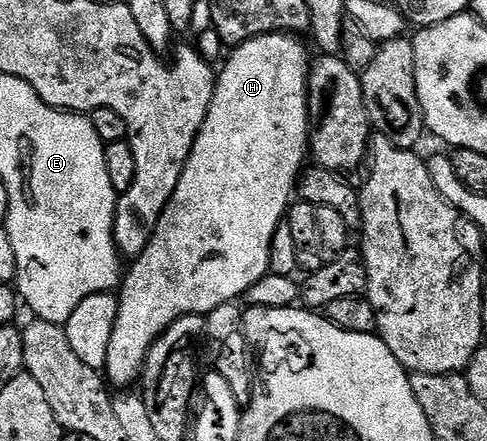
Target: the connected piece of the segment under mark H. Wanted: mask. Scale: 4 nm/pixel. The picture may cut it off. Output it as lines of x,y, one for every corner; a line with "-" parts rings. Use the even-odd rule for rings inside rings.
291,33
278,35
263,35
254,37
250,41
240,44
231,52
228,64
219,68
216,76
216,88
214,89
214,101
210,101
210,109
206,113
206,121
194,141
194,149
186,161
186,169
182,169
182,181
178,181
178,189
174,189
174,197
166,205
162,217
158,217
156,231
150,237
146,249
142,249
140,255
131,260
132,268
125,270
122,282
118,288
118,321
114,321
114,334
110,336
110,349
106,352
106,379
113,388
128,389
132,382
139,380
144,374
144,362
148,360
150,349
160,340
160,334
174,321
178,321
187,315
207,316
218,305
237,302
241,297
247,296
248,290
262,278
269,274
270,249
272,238
276,232
276,226
285,222
288,208
294,199
300,176
305,170
306,162
310,155
310,116
308,113
308,77
310,74
310,58
304,48
303,38

